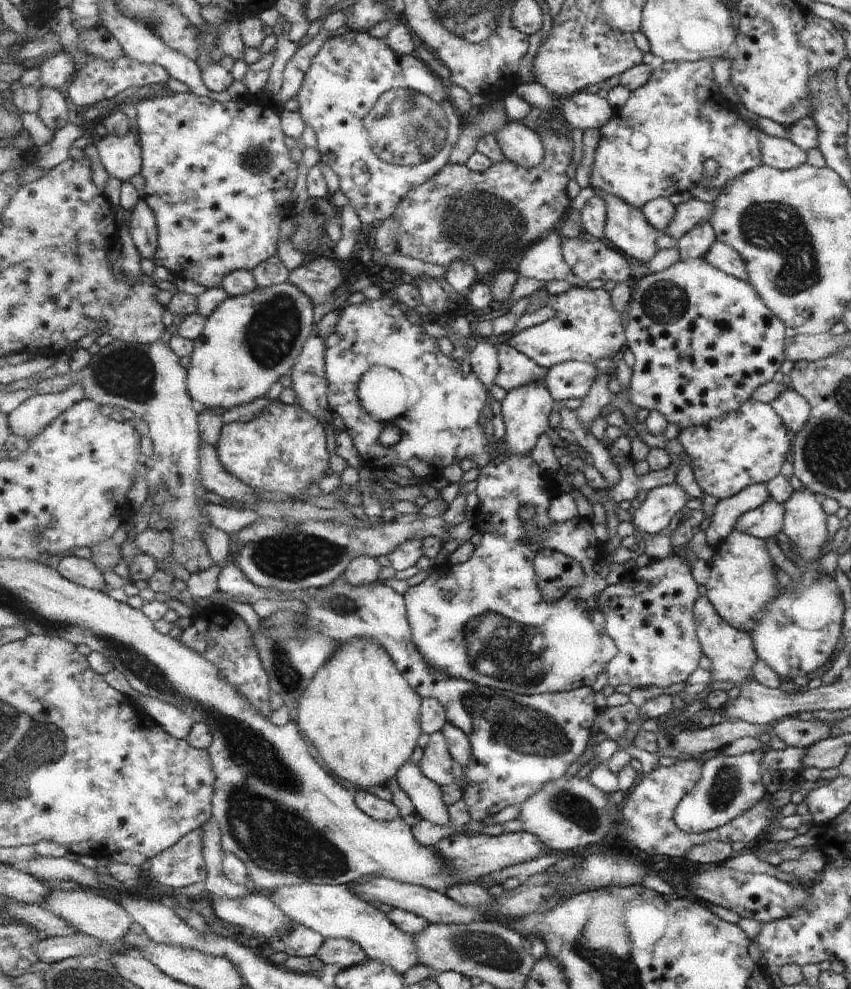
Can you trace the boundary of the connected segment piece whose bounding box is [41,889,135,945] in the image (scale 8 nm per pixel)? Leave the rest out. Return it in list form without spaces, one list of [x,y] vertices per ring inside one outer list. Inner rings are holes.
[[[54,890],[41,906],[69,921],[79,932],[94,936],[110,945],[124,939],[135,925],[133,917],[119,903],[91,890]]]

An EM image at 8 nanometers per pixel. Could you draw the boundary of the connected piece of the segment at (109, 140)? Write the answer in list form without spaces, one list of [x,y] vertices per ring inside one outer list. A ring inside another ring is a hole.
[[[129,131],[123,136],[109,135],[94,140],[100,162],[106,172],[120,182],[127,182],[142,171],[143,151],[139,135]]]

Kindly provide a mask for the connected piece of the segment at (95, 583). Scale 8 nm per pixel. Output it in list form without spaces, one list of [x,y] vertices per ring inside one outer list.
[[[72,555],[63,557],[58,562],[57,569],[66,579],[90,589],[99,591],[106,585],[103,573],[91,558],[84,559]]]

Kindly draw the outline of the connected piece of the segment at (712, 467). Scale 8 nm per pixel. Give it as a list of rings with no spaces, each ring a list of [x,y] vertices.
[[[751,398],[735,412],[681,430],[680,441],[692,461],[696,483],[702,492],[722,501],[747,487],[771,482],[785,462],[783,456],[789,452],[789,438],[783,423],[770,404]]]

